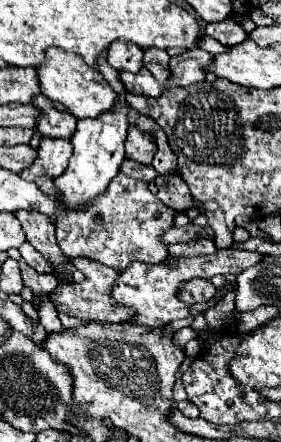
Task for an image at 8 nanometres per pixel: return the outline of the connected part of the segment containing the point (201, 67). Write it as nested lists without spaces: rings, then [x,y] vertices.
[[[195,47],[195,49],[187,49],[181,55],[171,57],[169,61],[169,79],[165,83],[165,87],[187,87],[191,83],[203,81],[205,79],[205,69],[207,65],[213,61],[211,53]]]

